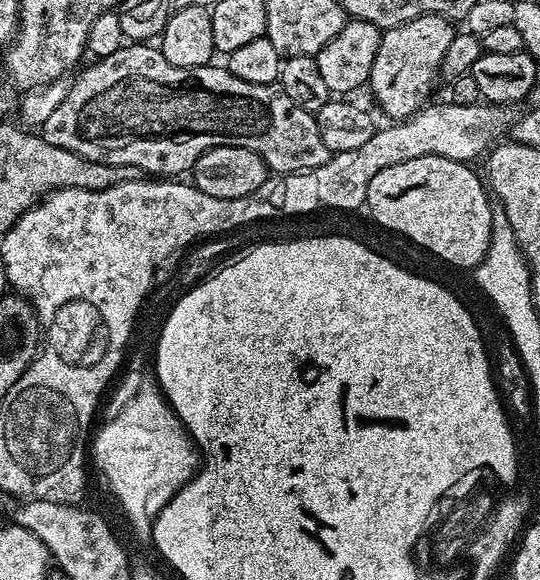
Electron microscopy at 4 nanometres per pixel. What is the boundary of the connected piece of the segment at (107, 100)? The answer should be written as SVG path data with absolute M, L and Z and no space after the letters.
M126 44L121 47L119 52L111 52L111 56L96 59L71 85L66 89L63 100L59 104L59 108L55 108L55 112L51 112L51 116L47 116L45 123L39 127L39 133L42 138L47 140L47 144L55 144L55 148L67 148L71 152L75 152L79 156L83 156L87 160L95 160L103 164L115 164L116 166L136 166L138 171L147 173L149 176L181 176L184 172L192 171L193 166L199 160L199 156L203 152L207 152L211 148L219 148L220 146L238 146L239 148L251 148L251 152L255 152L263 161L268 164L270 171L274 175L290 174L291 172L303 172L311 168L319 168L319 164L327 164L327 160L331 156L331 152L327 148L327 144L323 144L323 136L319 136L319 124L317 123L315 114L295 104L287 92L281 89L280 85L274 84L264 86L263 84L247 84L247 80L239 80L239 76L235 76L224 65L210 64L201 66L194 73L191 70L184 70L175 64L171 64L167 60L167 56L163 56L160 49L153 44Z

